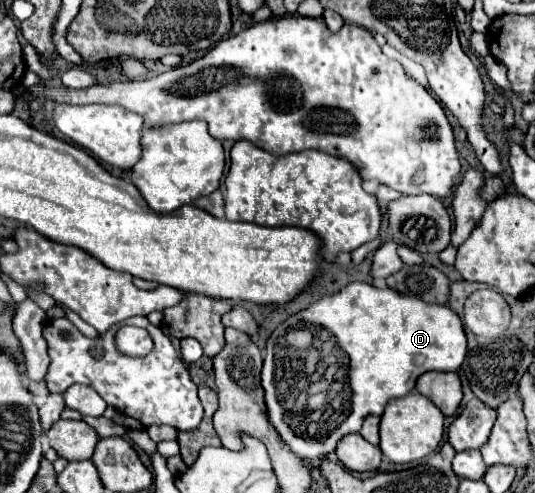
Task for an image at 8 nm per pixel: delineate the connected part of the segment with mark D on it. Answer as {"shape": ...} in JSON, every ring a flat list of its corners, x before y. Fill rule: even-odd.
{"shape":[[350,283,340,293,288,317,274,329,266,345,262,387,268,421,288,449,306,463,334,453,336,443,348,433,358,433,368,415,382,415,388,401,408,395,422,373,458,371,466,357,462,321,450,307,426,305,416,297,376,289,368,283]]}

